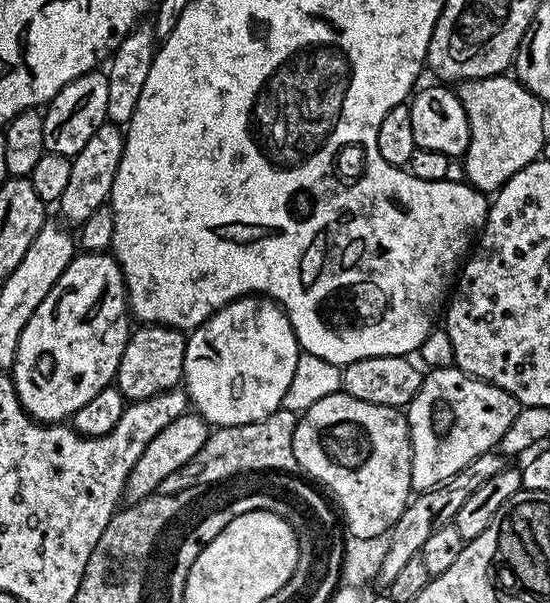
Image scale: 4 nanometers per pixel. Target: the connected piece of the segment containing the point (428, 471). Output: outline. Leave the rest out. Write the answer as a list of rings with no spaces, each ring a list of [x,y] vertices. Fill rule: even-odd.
[[[455,368],[428,370],[424,382],[406,408],[412,441],[412,488],[423,492],[441,486],[470,460],[499,447],[500,437],[514,424],[518,403],[502,388],[491,386]]]

